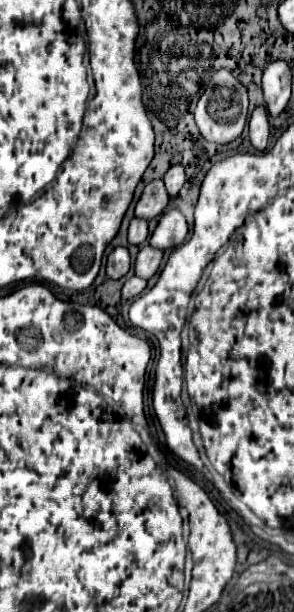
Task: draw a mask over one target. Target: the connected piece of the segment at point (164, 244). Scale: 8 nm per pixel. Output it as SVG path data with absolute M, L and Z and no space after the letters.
M170 208L160 216L156 230L150 236L150 244L160 250L172 250L184 242L188 234L188 224L178 208Z

